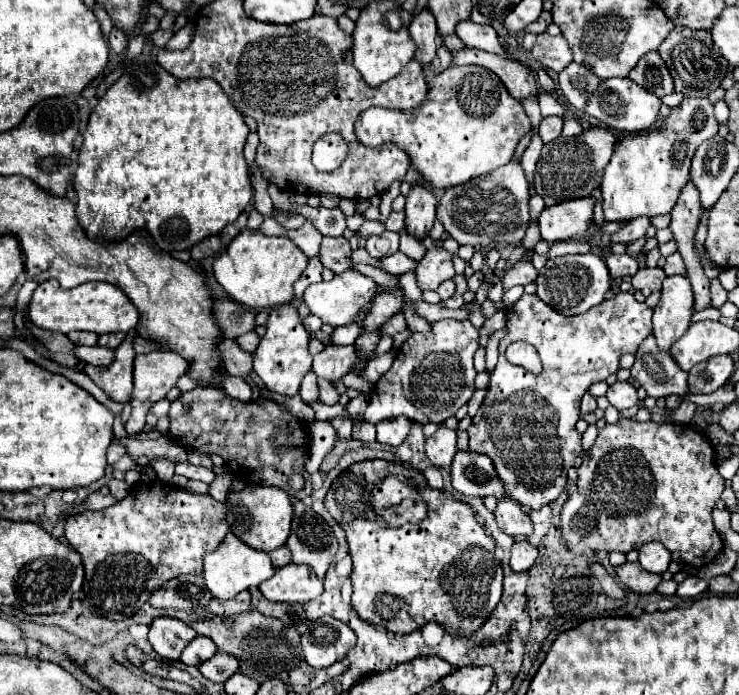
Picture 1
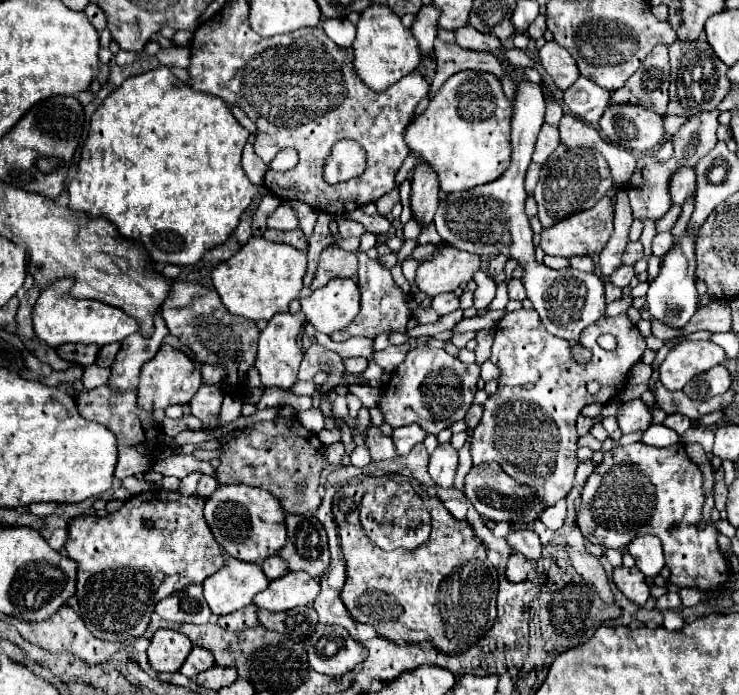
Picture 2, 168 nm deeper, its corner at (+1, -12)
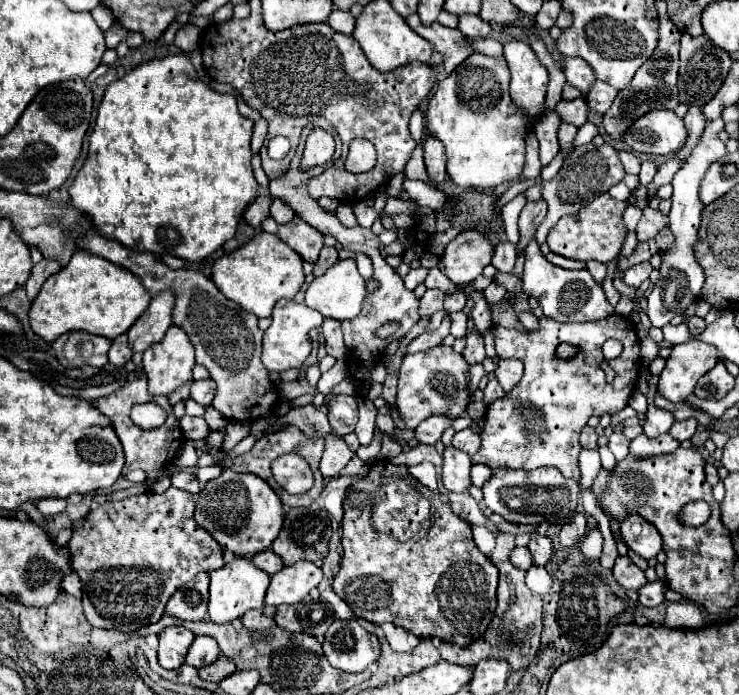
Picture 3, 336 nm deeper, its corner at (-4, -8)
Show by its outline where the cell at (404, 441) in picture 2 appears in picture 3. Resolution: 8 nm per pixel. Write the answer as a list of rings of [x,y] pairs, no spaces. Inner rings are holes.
[[[429,416],[415,428],[415,440],[423,444],[435,444],[449,426],[451,420],[447,420],[445,416]]]

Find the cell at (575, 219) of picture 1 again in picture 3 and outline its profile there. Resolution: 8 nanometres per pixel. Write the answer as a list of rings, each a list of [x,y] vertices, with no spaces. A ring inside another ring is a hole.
[[[607,192],[599,194],[587,208],[583,208],[583,212],[577,214],[577,218],[563,218],[559,220],[559,224],[555,224],[555,228],[547,236],[547,244],[551,252],[583,262],[599,260],[607,264],[609,260],[615,260],[627,236],[627,228],[621,218],[625,206],[627,206],[625,202],[617,202]]]

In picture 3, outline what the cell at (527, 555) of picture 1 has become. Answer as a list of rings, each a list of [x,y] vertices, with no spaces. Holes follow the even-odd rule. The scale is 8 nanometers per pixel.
[[[515,548],[511,552],[511,564],[519,570],[529,570],[533,566],[533,560],[531,560],[531,554],[527,548]]]

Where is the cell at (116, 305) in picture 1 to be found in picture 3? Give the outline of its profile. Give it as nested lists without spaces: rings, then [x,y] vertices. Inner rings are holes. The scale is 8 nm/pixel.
[[[81,250],[75,252],[67,268],[59,270],[43,284],[39,296],[31,304],[29,318],[33,332],[49,344],[71,330],[85,330],[113,340],[135,324],[149,302],[151,294],[127,268],[119,268],[101,256]]]

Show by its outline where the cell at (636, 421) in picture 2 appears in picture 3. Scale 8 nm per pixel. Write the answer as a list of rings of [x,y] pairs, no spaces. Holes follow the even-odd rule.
[[[649,404],[647,406],[647,414],[645,414],[645,422],[643,422],[643,434],[661,436],[661,434],[669,432],[673,422],[675,422],[675,418],[673,418],[671,412],[661,410],[655,404]]]

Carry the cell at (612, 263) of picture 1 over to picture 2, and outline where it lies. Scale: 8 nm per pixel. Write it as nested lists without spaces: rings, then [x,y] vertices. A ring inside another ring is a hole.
[[[620,266],[620,268],[614,272],[614,276],[610,276],[610,282],[612,282],[614,286],[624,288],[624,286],[630,284],[630,280],[632,280],[634,276],[636,276],[636,272],[634,272],[632,266]]]

